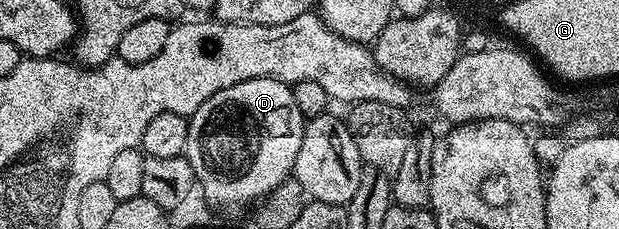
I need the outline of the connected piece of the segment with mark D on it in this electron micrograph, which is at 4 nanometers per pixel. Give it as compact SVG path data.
M270 77L247 79L243 83L235 83L235 87L223 87L218 93L211 95L211 99L207 99L207 103L203 103L203 107L199 107L191 114L189 117L189 130L187 131L187 147L183 156L191 163L193 175L200 177L204 182L209 197L212 197L213 201L220 202L226 211L233 211L233 209L239 208L240 205L247 204L248 201L253 201L252 203L260 202L273 189L279 187L280 184L283 184L285 180L291 177L295 167L295 159L299 159L299 147L303 147L305 122L306 117L301 113L300 107L297 105L292 88L286 85L284 81L271 79Z

